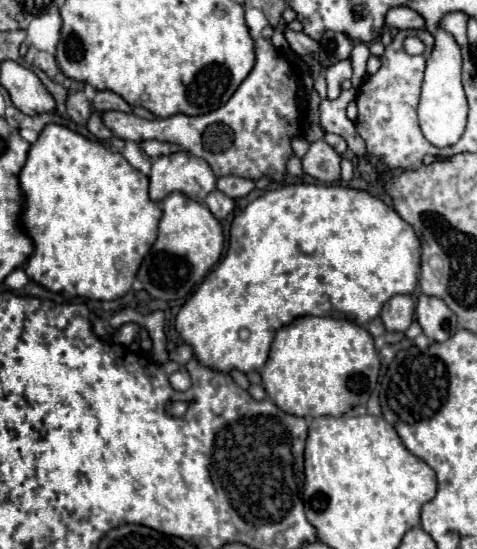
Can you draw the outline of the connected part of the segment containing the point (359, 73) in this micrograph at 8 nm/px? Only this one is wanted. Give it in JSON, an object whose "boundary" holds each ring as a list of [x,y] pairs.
{"boundary":[[[356,42],[354,48],[352,48],[352,54],[350,54],[350,62],[352,62],[352,86],[358,90],[366,78],[366,60],[370,58],[370,52],[368,52],[368,46],[366,44],[360,44]]]}

